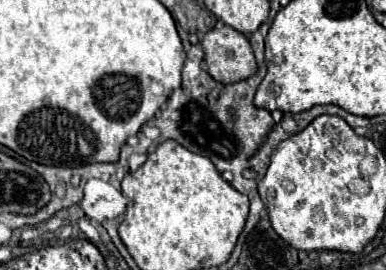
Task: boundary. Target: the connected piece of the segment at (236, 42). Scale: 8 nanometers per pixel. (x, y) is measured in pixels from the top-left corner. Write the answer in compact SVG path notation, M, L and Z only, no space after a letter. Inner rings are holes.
M228 25L214 27L202 41L208 73L218 83L238 83L256 73L256 59L246 35Z

